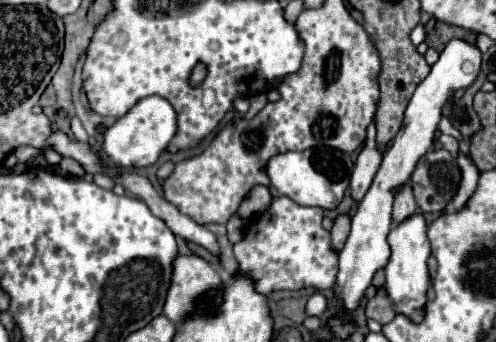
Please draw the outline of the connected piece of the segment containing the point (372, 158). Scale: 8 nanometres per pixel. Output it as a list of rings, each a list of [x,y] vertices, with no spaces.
[[[374,121],[368,125],[368,131],[366,131],[366,141],[364,141],[364,147],[358,155],[358,161],[356,161],[356,167],[352,171],[352,179],[350,179],[350,187],[352,187],[352,197],[356,201],[360,201],[364,197],[364,193],[370,189],[372,185],[372,179],[378,171],[382,163],[382,151],[376,143],[376,125]]]

